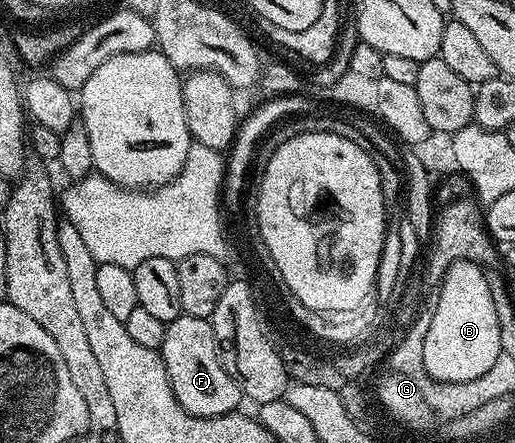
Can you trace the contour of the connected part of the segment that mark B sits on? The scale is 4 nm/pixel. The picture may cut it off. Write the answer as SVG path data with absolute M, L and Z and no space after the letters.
M449 262L444 271L444 279L440 283L439 298L437 307L434 308L436 313L436 322L432 322L430 333L428 333L428 346L424 346L424 358L428 358L430 372L436 373L436 378L472 378L472 374L481 376L482 372L488 371L488 366L492 366L492 358L499 355L496 352L496 314L492 314L492 298L488 295L488 290L484 290L487 284L487 275L481 267L474 262Z

